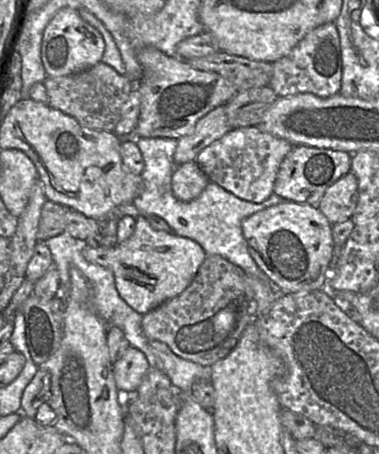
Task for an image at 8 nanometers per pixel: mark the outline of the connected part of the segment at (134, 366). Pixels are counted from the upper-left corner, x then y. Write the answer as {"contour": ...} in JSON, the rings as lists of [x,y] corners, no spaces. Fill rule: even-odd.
{"contour":[[[129,346],[123,356],[112,365],[115,384],[120,393],[135,393],[149,367],[145,355],[138,349]]]}

